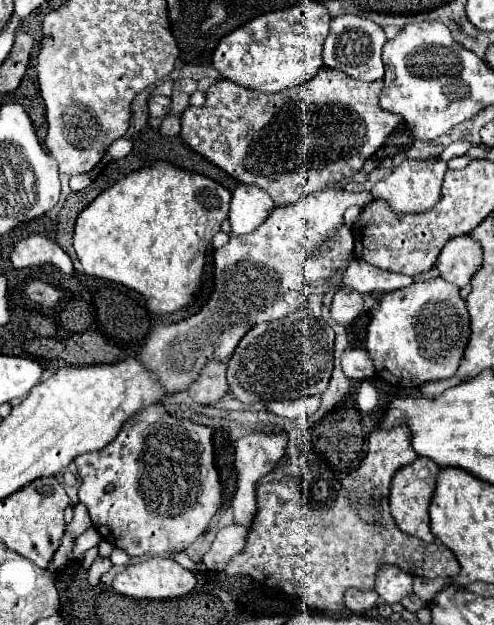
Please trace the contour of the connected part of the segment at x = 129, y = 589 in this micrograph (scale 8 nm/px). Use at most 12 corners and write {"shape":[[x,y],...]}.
{"shape":[[149,558],[113,580],[131,598],[185,596],[195,574],[175,560]]}

